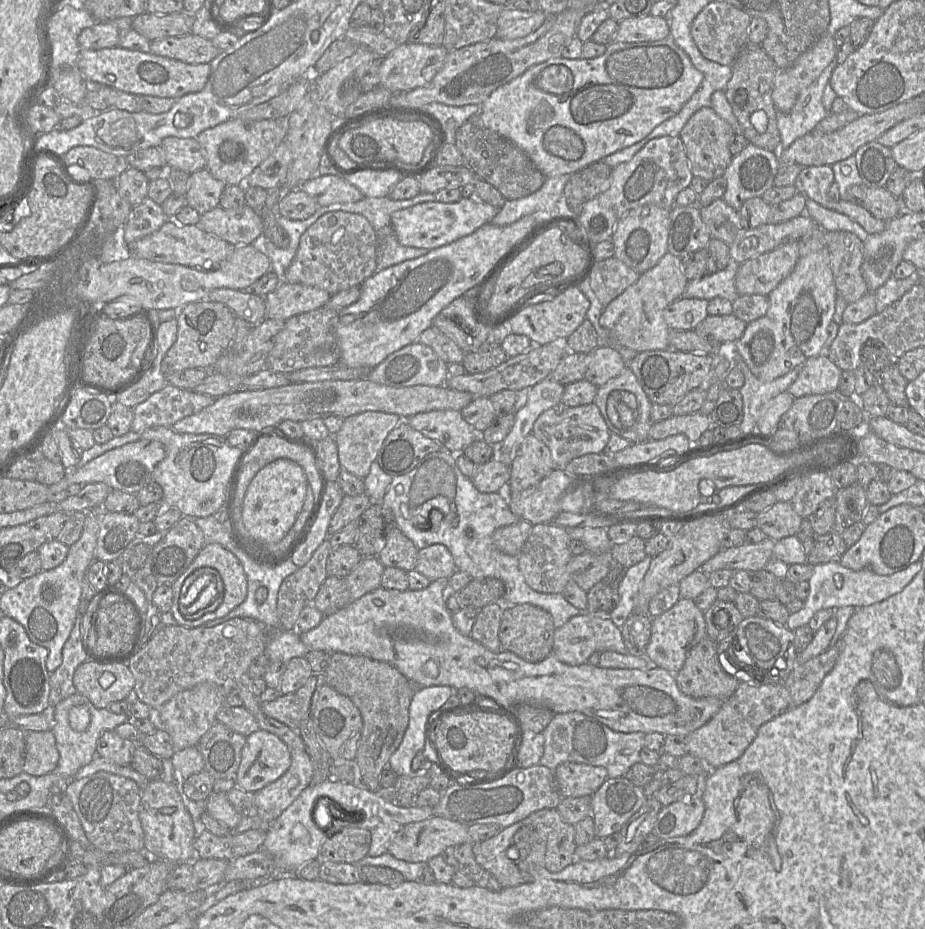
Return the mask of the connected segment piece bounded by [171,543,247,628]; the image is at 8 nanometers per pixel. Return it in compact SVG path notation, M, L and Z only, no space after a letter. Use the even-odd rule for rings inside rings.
M213 543L213 544L206 544L201 551L198 553L198 555L195 557L193 562L190 564L190 566L182 573L175 582L171 585L172 591L173 591L173 603L171 607L171 613L176 620L178 625L185 626L185 627L200 627L204 623L217 619L222 618L226 616L229 612L231 612L234 608L239 606L246 598L247 596L247 579L246 575L243 569L243 566L239 559L229 550L221 546L220 544ZM201 568L211 568L212 570L207 571L207 574L201 574L198 577L199 582L196 584L194 589L196 590L196 595L198 590L203 590L205 587L204 580L211 579L213 577L214 583L217 584L217 586L221 587L221 582L224 587L224 593L223 593L223 600L221 604L218 606L216 610L213 612L209 612L205 615L203 615L201 618L197 620L188 620L185 619L179 610L179 598L180 593L182 589L182 585L184 581L192 575L196 570Z

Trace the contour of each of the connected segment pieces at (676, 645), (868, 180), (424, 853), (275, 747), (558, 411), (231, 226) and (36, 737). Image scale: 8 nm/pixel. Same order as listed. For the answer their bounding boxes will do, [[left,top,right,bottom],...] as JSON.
[[645,598,706,674],[855,141,898,188],[388,816,469,863],[235,730,291,792],[532,402,610,469],[198,205,263,246],[23,731,59,776]]

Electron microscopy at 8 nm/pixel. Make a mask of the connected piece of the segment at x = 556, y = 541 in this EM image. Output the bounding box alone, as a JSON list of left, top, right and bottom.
[518,523,572,593]

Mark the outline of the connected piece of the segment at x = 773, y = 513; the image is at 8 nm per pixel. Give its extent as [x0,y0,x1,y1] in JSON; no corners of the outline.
[756,502,803,541]

